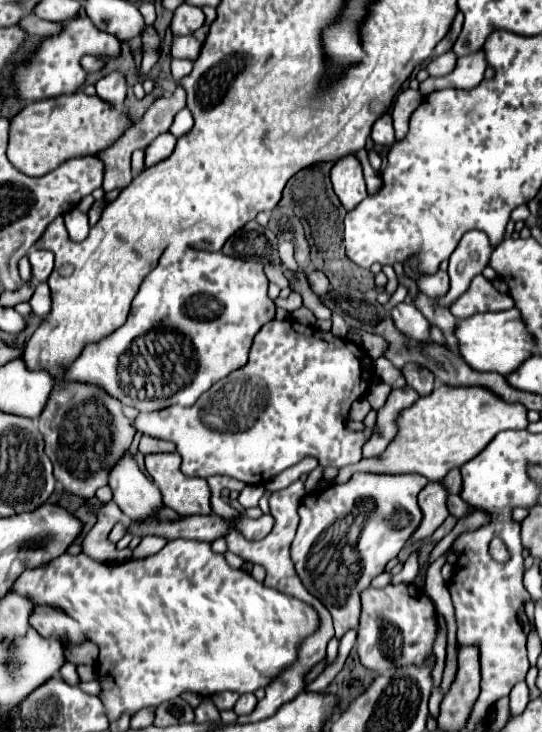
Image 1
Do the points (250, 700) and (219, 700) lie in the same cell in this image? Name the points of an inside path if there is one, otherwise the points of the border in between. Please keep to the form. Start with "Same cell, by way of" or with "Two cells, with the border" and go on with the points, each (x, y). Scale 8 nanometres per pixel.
Two cells, with the border (233, 710), (233, 707), (239, 700), (239, 695)

